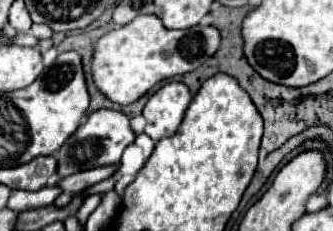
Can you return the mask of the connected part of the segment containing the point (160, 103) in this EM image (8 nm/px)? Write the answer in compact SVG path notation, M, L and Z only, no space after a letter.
M167 83L157 93L153 93L143 109L143 117L147 121L145 133L153 141L161 141L165 137L171 137L179 123L183 121L183 115L191 103L191 93L187 85L183 83Z

